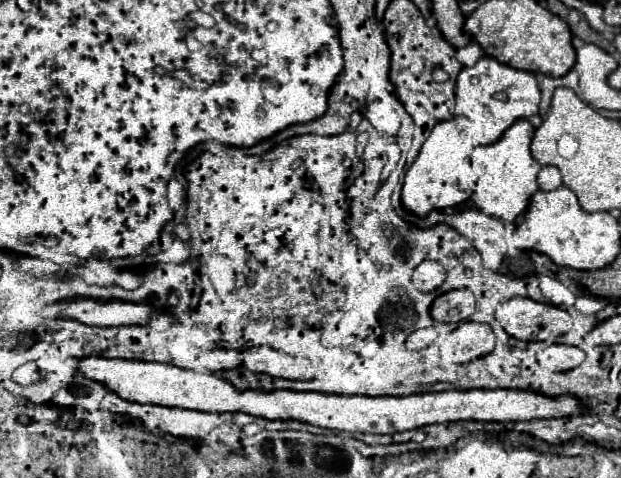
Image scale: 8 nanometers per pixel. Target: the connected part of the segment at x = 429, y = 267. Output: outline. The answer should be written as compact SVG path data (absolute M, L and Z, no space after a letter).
M424 261L414 269L414 285L418 291L436 291L440 287L440 283L444 281L444 267L440 267L440 263L436 261Z

